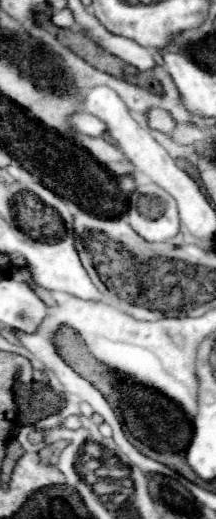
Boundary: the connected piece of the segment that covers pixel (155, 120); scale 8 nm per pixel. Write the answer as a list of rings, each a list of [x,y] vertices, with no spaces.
[[[149,107],[145,113],[145,119],[151,129],[155,129],[167,137],[171,137],[173,131],[177,129],[177,121],[173,119],[173,115],[165,109],[159,109],[159,107]]]

